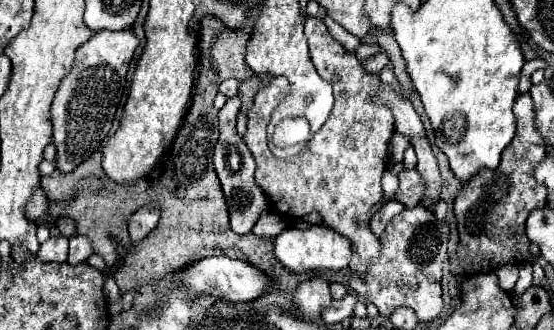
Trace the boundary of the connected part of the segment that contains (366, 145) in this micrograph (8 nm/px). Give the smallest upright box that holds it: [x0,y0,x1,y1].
[245,17,395,265]

